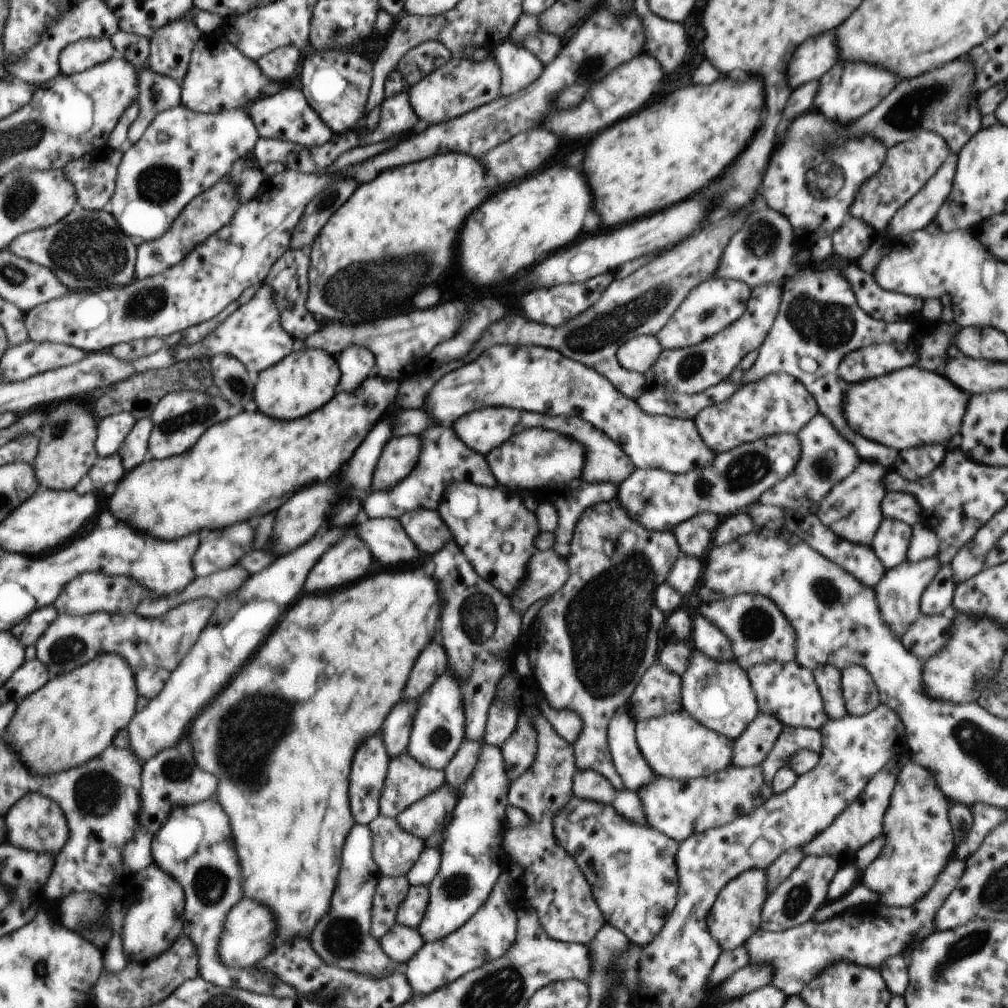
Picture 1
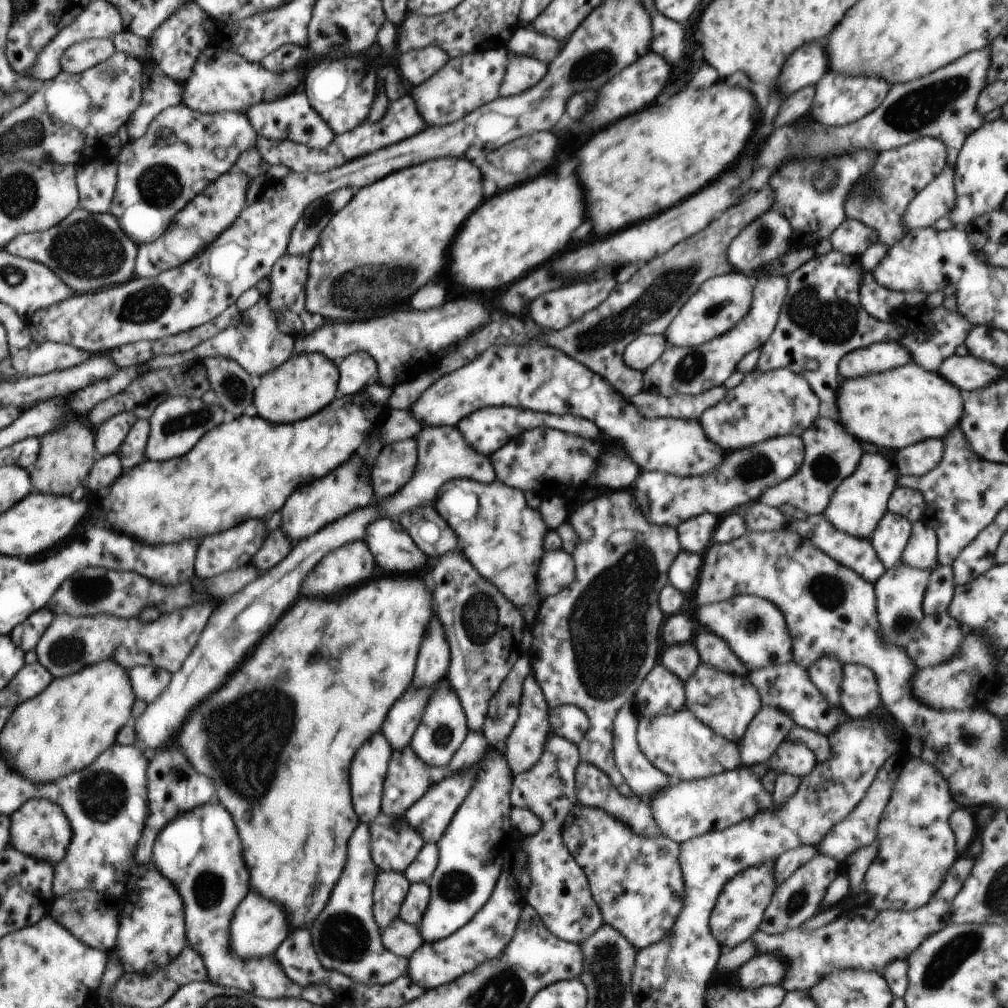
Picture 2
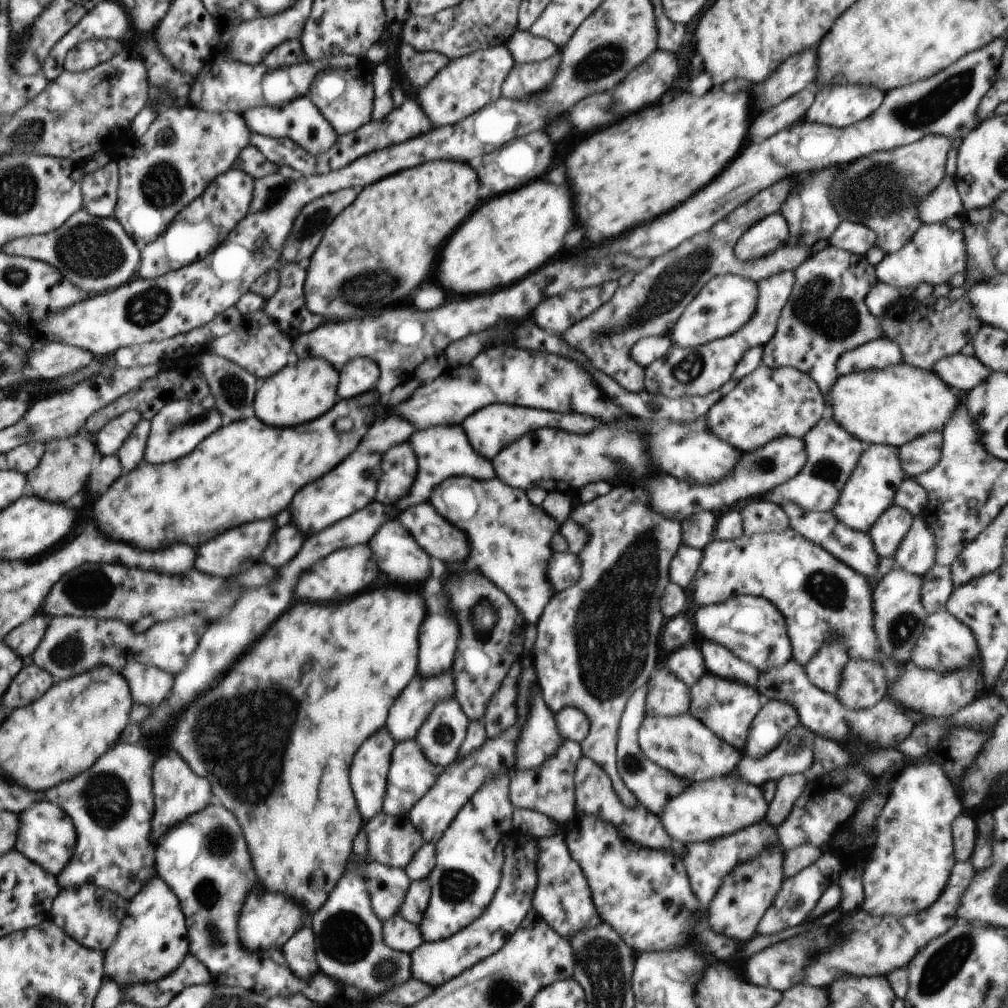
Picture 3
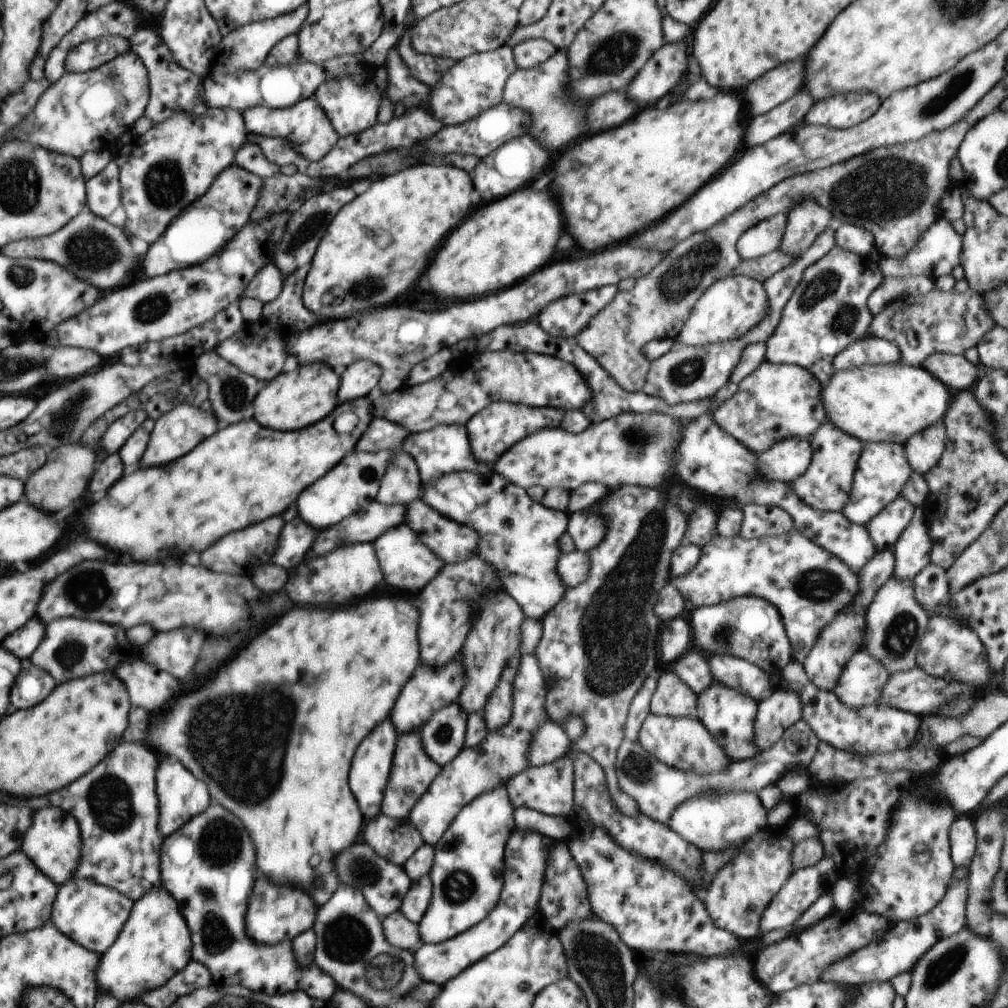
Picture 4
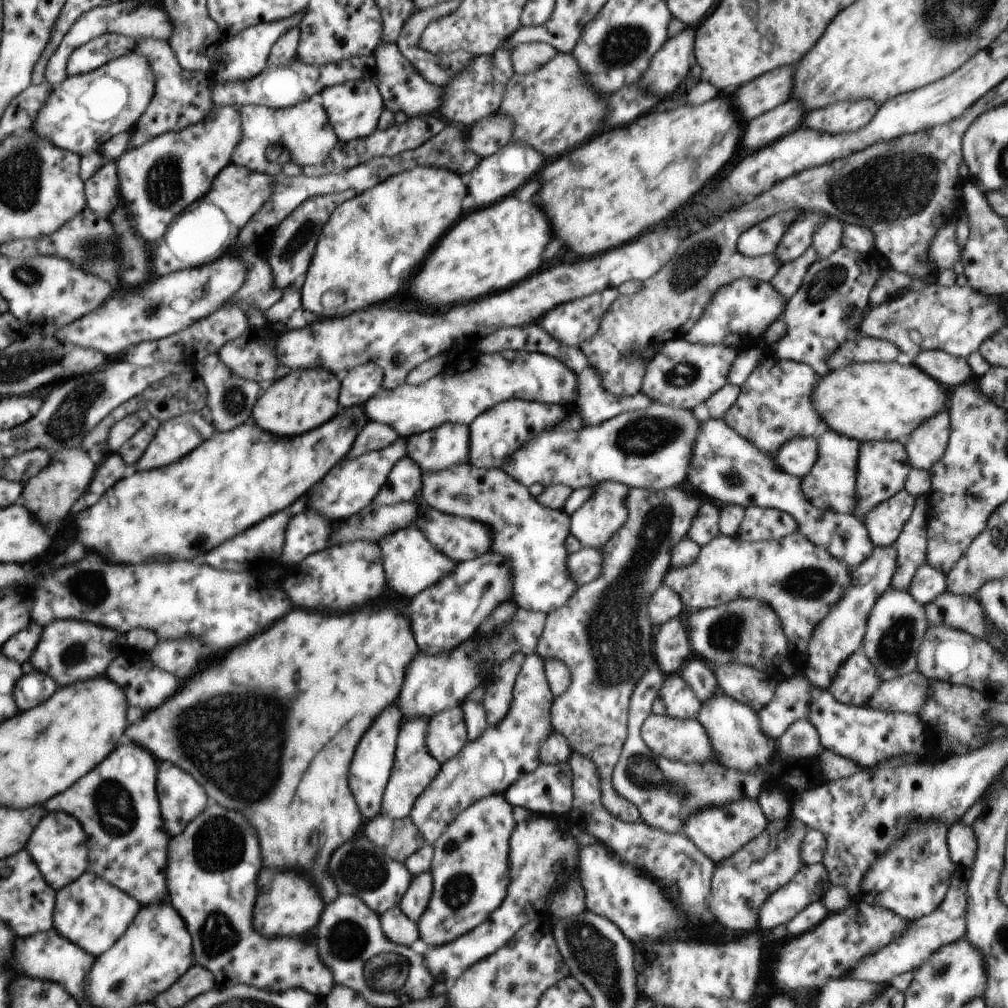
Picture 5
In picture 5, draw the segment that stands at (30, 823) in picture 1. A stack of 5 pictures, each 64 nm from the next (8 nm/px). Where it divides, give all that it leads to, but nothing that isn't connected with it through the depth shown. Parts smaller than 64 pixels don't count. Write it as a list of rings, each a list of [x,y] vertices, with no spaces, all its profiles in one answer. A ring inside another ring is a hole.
[[[48,811],[48,814],[38,822],[38,828],[34,828],[33,834],[34,836],[30,836],[25,849],[55,889],[64,888],[84,874],[88,866],[88,858],[86,858],[88,836],[74,816],[63,811]]]

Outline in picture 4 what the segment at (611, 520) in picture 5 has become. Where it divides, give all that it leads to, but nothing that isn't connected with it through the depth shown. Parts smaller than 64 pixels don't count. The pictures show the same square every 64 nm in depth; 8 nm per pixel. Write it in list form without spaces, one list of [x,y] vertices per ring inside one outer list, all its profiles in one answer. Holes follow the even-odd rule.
[[[594,505],[569,514],[568,530],[570,538],[574,540],[576,551],[587,552],[596,548],[610,528],[610,520],[600,510],[594,510]]]

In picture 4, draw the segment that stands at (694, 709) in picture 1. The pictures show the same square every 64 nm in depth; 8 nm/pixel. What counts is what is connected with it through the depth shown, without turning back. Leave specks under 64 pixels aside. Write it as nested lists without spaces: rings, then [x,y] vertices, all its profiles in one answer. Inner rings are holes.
[[[715,681],[708,690],[697,694],[696,718],[714,736],[714,740],[724,748],[728,758],[733,762],[750,760],[760,752],[760,748],[754,744],[754,722],[759,703],[752,700],[748,694],[742,694],[738,690],[726,688]]]

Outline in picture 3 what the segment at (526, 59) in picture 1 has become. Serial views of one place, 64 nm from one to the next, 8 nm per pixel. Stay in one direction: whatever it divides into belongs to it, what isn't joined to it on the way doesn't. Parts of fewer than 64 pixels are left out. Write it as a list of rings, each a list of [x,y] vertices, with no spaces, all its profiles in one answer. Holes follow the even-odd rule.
[[[562,50],[552,58],[530,64],[516,64],[501,88],[501,96],[510,100],[526,100],[532,94],[538,94],[546,88],[558,70],[558,60],[562,58]]]

